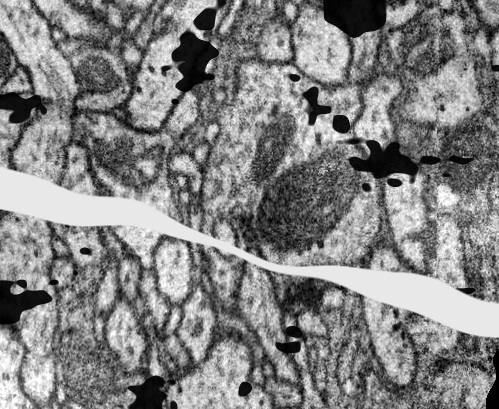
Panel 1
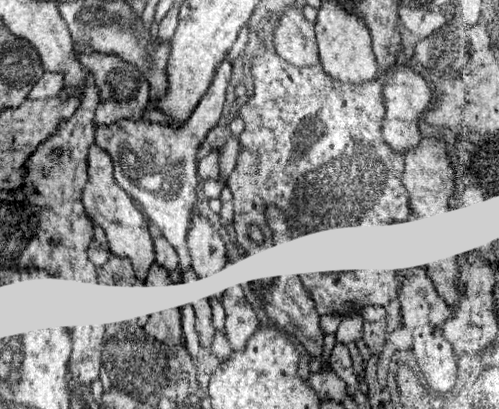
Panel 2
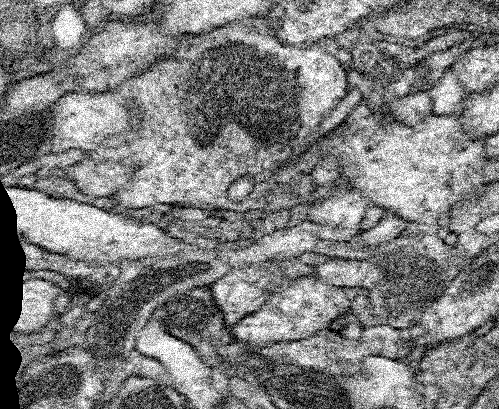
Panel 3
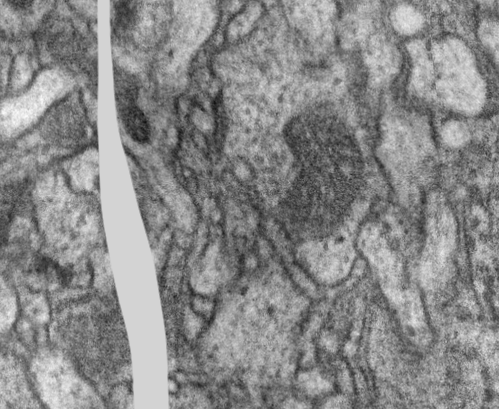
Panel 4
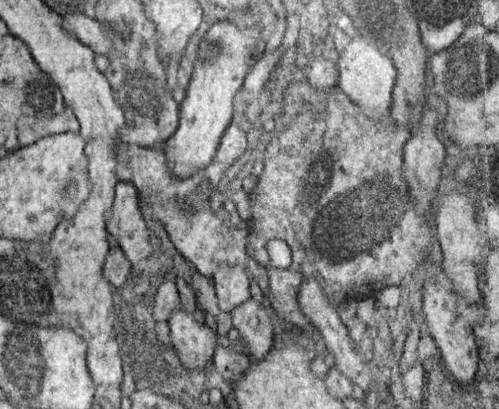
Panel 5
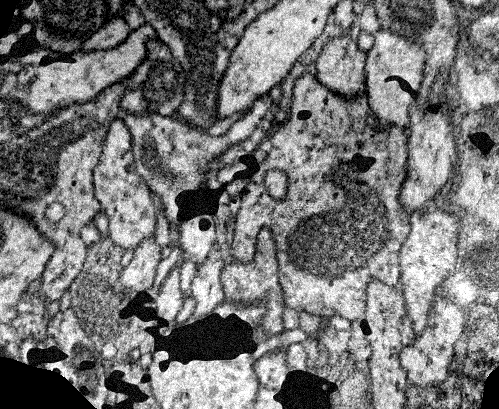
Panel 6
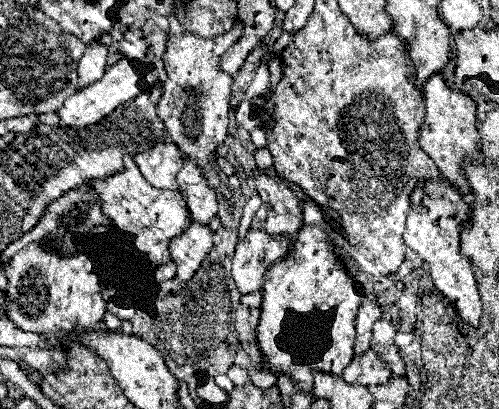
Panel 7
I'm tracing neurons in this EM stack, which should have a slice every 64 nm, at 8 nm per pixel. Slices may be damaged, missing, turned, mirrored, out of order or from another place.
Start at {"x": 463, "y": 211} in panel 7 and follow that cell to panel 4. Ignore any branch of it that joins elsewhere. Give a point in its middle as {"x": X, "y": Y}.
{"x": 390, "y": 239}

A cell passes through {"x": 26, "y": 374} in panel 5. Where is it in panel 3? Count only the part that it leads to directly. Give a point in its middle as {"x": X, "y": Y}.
{"x": 388, "y": 405}

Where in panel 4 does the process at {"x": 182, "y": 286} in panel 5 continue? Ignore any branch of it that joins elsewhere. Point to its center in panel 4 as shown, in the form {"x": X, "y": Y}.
{"x": 156, "y": 214}

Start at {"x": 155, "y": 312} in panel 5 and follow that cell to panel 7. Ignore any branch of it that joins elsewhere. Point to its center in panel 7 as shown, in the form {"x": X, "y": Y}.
{"x": 145, "y": 218}

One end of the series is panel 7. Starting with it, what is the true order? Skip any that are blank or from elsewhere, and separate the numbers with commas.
7, 4, 3, 6, 2, 1, 5

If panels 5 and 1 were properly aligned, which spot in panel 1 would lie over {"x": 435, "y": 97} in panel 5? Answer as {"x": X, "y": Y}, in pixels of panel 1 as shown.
{"x": 388, "y": 76}

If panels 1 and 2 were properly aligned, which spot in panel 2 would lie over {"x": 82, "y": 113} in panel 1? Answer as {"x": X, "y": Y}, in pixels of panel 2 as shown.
{"x": 105, "y": 119}

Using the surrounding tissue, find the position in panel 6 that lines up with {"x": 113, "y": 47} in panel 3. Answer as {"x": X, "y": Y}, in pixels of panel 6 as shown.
{"x": 441, "y": 134}

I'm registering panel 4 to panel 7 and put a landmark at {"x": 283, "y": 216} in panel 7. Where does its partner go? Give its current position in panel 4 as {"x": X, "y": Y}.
{"x": 240, "y": 220}

